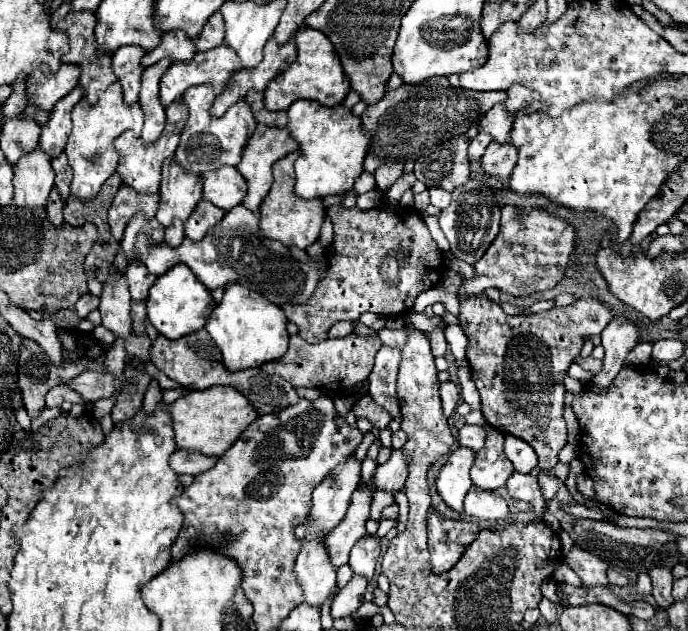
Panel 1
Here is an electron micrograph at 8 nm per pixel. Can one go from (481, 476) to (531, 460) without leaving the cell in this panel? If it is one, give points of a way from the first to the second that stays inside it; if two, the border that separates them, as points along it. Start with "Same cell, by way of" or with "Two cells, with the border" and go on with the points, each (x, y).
Two cells, with the border (505, 435), (504, 454), (506, 454), (508, 460), (510, 460), (511, 465), (514, 467), (515, 471)

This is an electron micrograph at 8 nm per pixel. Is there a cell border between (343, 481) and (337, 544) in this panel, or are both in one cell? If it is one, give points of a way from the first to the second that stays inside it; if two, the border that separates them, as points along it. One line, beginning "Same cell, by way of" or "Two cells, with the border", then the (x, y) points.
Two cells, with the border (324, 538), (338, 526), (346, 515), (352, 494), (360, 483), (361, 461)

